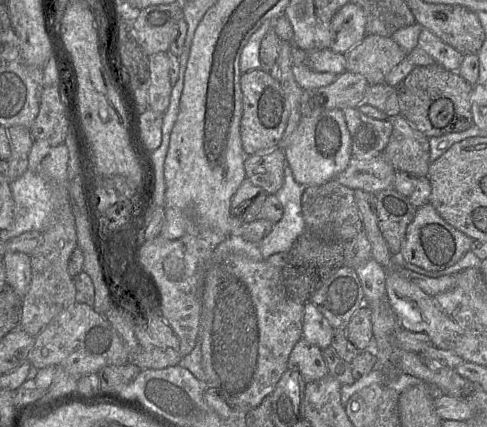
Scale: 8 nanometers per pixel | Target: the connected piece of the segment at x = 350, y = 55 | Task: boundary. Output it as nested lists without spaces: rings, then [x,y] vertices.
[[[366,35],[359,44],[345,54],[346,70],[364,76],[370,85],[382,84],[385,83],[385,77],[389,72],[402,62],[406,55],[392,37]]]

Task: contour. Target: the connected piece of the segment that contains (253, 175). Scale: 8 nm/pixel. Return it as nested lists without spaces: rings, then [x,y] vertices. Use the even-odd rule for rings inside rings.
[[[280,147],[258,151],[255,154],[246,156],[244,160],[246,178],[254,185],[262,188],[267,195],[276,194],[283,185],[285,163],[284,152]]]

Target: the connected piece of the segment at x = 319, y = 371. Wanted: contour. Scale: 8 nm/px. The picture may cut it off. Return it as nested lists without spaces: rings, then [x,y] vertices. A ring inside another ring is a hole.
[[[301,338],[288,358],[288,369],[297,370],[305,383],[322,379],[329,374],[322,350]]]

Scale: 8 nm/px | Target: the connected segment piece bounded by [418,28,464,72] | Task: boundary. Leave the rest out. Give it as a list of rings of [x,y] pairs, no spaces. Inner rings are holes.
[[[425,28],[421,30],[418,38],[418,46],[445,69],[452,72],[459,70],[464,55],[454,47],[443,42],[430,30]]]

